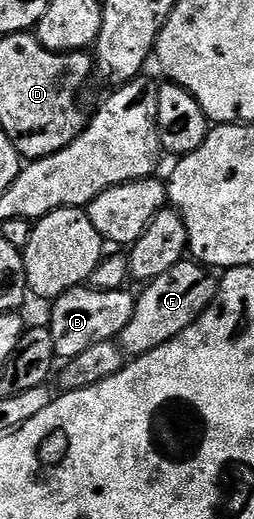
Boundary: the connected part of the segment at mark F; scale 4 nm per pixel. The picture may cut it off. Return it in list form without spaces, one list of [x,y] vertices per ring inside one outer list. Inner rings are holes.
[[[184,259],[173,270],[165,270],[161,278],[150,281],[143,293],[138,293],[135,313],[129,318],[129,326],[121,330],[117,343],[128,357],[143,356],[149,350],[157,350],[165,342],[177,338],[193,321],[199,319],[213,302],[217,287],[216,277],[204,265],[194,259]]]

